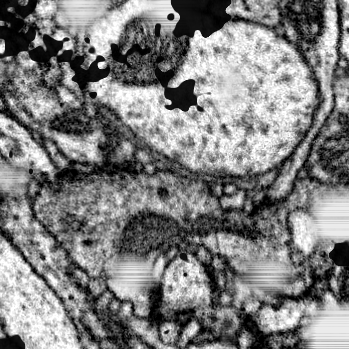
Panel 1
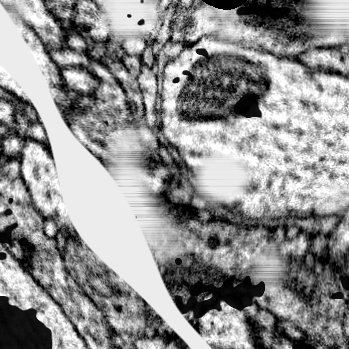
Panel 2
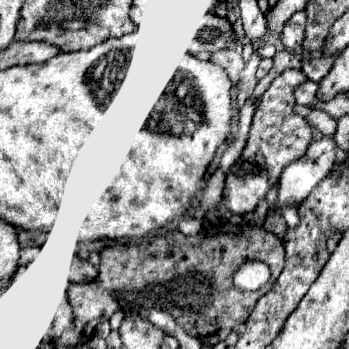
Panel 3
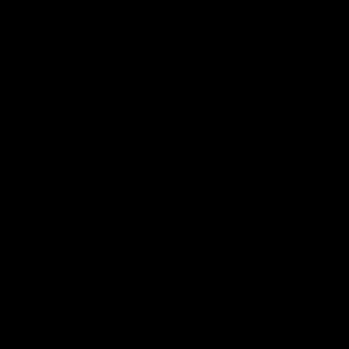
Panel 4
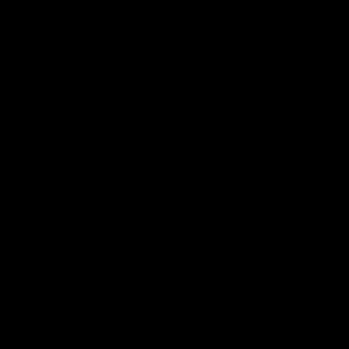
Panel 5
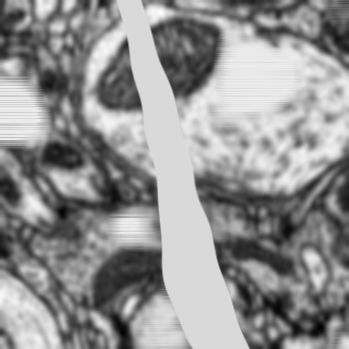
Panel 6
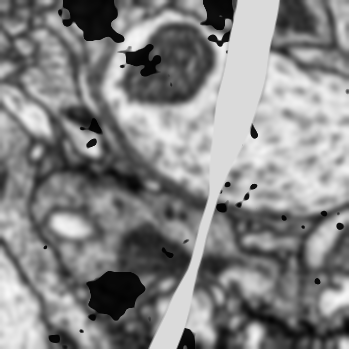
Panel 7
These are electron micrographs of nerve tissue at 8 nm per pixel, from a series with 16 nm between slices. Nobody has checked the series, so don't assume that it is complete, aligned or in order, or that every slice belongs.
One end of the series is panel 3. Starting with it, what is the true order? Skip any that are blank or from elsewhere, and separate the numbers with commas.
3, 7, 2, 1, 6

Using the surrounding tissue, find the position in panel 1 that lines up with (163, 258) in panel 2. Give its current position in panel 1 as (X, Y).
(122, 216)

